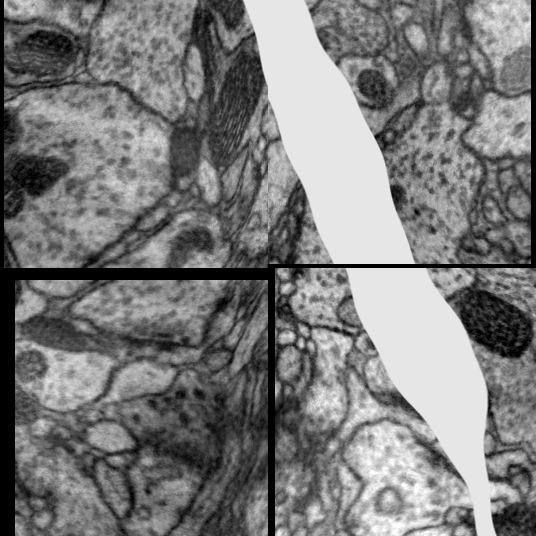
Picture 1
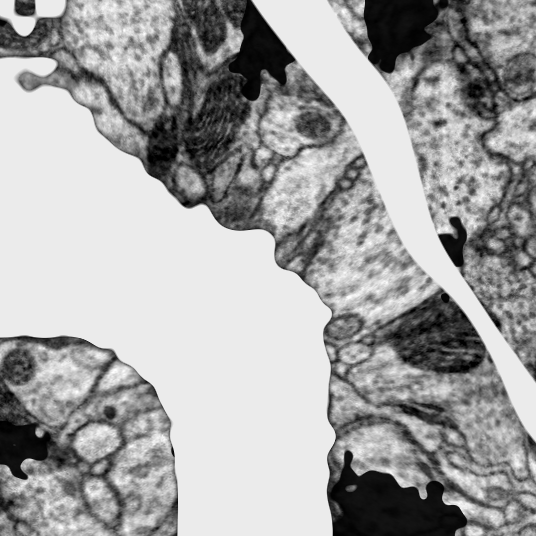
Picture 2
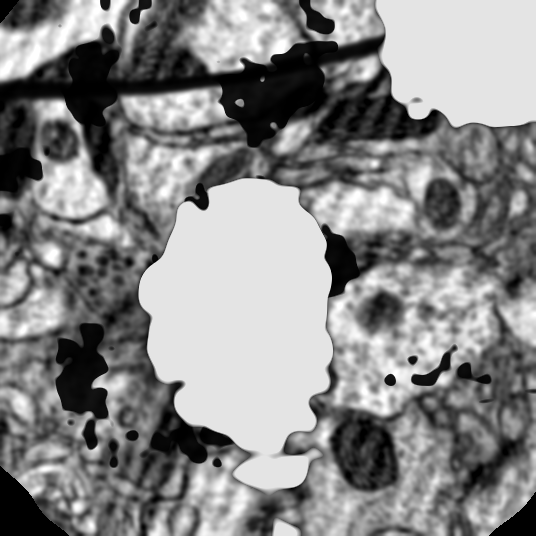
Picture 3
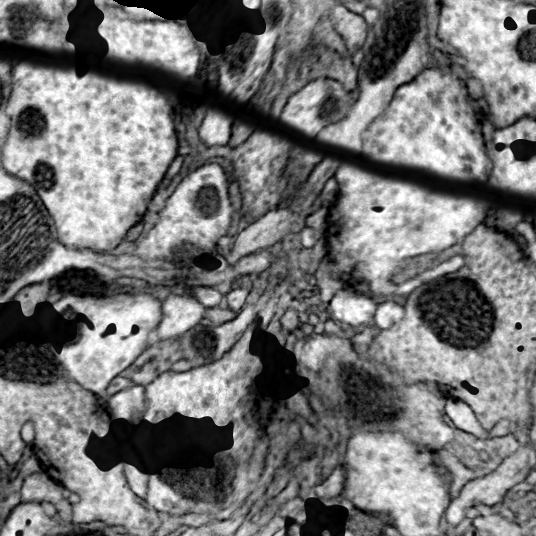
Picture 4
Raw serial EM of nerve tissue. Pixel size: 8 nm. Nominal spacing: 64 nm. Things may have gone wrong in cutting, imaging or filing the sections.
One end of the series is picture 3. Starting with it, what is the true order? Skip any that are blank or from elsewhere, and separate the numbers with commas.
3, 1, 2, 4

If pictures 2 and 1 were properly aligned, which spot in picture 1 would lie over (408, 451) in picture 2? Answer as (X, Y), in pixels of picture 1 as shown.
(412, 452)

